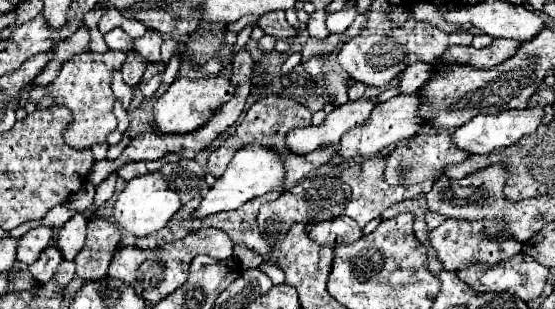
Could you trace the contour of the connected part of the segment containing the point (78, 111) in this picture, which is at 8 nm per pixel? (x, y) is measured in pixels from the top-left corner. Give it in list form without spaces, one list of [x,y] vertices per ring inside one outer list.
[[[107,50],[105,54],[95,54],[95,52],[77,54],[63,64],[63,68],[53,84],[49,84],[45,90],[41,86],[37,90],[35,88],[31,90],[31,94],[29,94],[31,100],[35,100],[35,98],[41,100],[43,96],[53,94],[55,104],[63,104],[73,112],[75,122],[69,126],[69,130],[65,134],[65,138],[67,138],[65,142],[69,146],[73,146],[75,150],[85,150],[97,142],[105,142],[107,134],[117,128],[117,118],[113,114],[115,96],[111,92],[111,74],[115,70],[121,70],[125,58],[127,58],[125,52],[113,52],[113,50]]]

